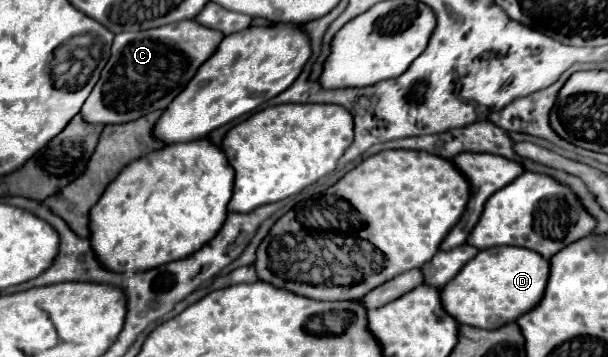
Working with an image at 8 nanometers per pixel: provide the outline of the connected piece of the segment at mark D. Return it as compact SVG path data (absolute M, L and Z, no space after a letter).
M492 247L480 251L480 255L476 255L452 283L444 285L442 303L462 325L500 329L504 323L516 321L518 315L524 315L542 301L548 277L550 261L540 253L524 247Z

